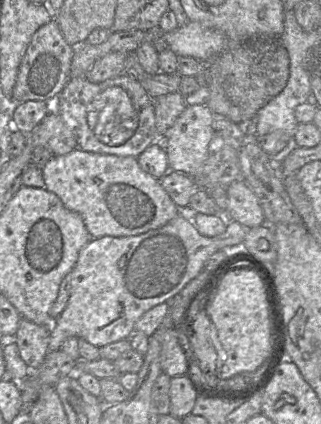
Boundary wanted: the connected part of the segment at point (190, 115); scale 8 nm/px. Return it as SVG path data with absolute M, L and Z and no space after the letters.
M206 105L187 106L168 131L157 141L162 144L170 170L195 177L208 157L208 147L213 137L215 115Z

